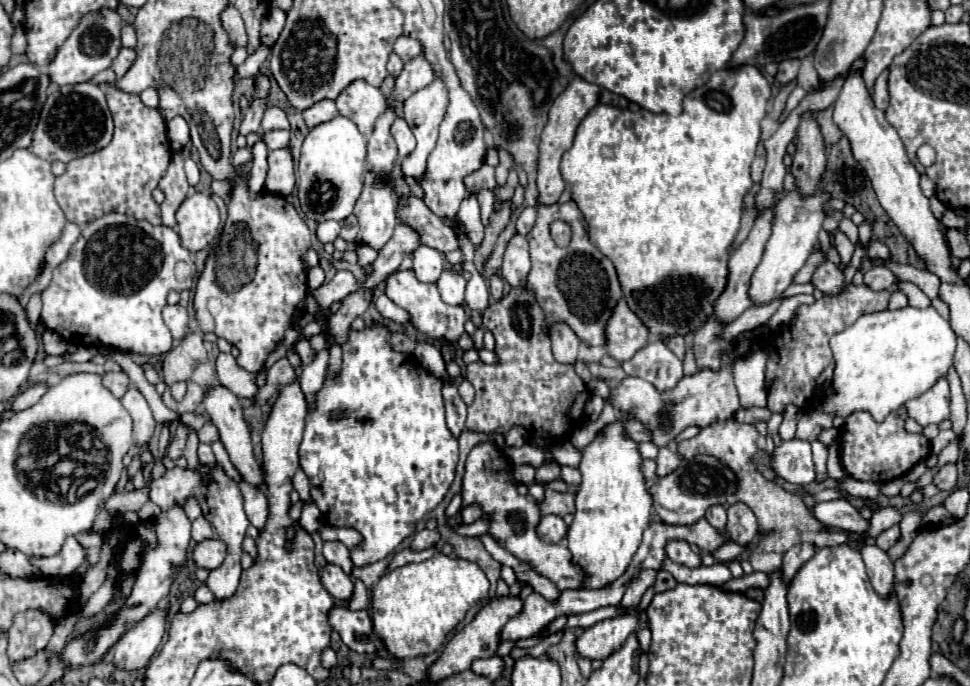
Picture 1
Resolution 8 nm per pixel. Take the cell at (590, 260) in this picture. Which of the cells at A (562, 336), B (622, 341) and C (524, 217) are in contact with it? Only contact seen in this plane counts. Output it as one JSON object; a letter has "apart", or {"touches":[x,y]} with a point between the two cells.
{"A":{"touches":[565,324]},"B":{"touches":[607,320]},"C":{"touches":[534,222]}}

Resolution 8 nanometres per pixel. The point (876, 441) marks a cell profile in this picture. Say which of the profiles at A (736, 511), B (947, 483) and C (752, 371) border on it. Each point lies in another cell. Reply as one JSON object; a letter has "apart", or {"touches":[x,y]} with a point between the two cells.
{"A":"apart","B":"apart","C":"apart"}

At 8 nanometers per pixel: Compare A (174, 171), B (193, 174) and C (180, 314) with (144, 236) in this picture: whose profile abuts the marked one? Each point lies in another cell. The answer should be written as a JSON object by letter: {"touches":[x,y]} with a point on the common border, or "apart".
{"A":{"touches":[168,226]},"B":"apart","C":{"touches":[166,324]}}

